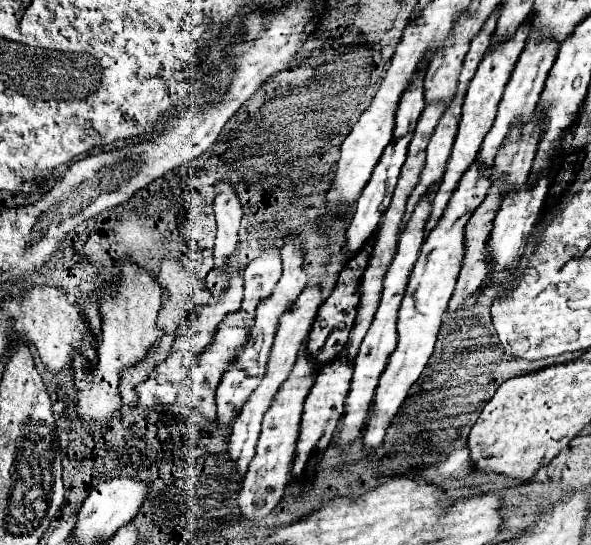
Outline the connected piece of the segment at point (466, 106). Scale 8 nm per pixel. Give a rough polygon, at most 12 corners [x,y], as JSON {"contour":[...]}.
{"contour":[[523,25],[487,51],[471,79],[425,235],[437,227],[491,129],[523,51]]}

